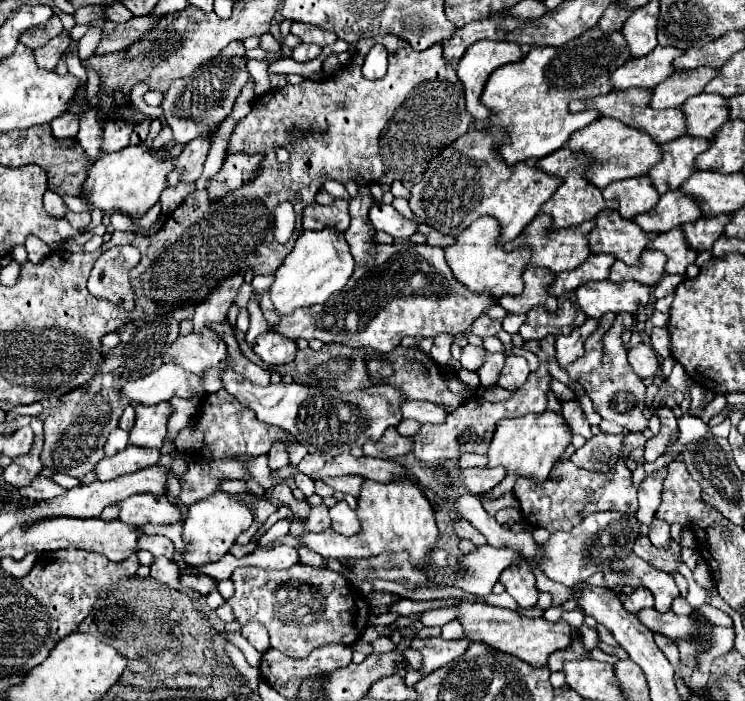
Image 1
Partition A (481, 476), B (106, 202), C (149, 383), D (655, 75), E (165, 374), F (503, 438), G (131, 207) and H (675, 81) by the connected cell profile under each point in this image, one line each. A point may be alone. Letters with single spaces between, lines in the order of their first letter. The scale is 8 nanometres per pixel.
A
B G
C E
D
F
H

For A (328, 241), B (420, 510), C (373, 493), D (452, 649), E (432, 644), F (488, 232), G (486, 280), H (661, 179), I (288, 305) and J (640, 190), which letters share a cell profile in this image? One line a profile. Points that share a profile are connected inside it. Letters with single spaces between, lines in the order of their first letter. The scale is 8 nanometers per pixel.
A I
B C
D E
F G
H
J

